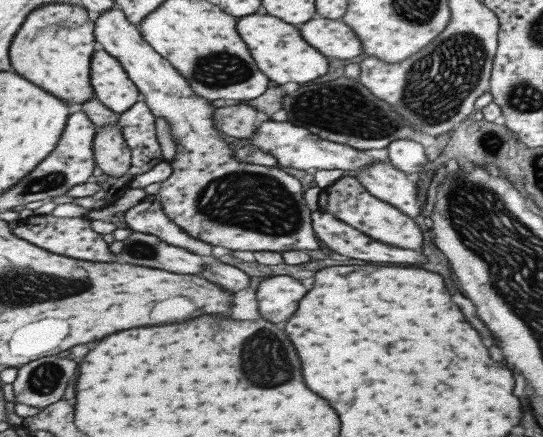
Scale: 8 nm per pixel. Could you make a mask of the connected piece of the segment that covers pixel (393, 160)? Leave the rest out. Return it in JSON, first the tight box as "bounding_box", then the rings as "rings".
{"bounding_box":[387,139,429,177],"rings":[[[411,139],[392,140],[388,144],[387,156],[392,167],[413,177],[429,162],[424,153],[424,148]]]}

